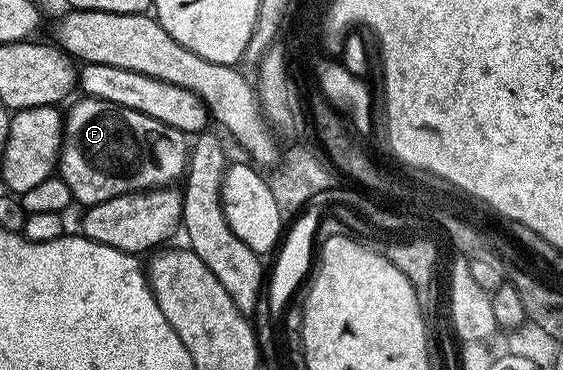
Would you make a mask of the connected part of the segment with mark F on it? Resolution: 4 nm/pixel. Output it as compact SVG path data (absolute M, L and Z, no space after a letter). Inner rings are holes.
M80 97L66 111L58 174L70 185L73 200L89 208L95 203L110 201L116 195L164 189L160 187L185 174L189 152L190 143L184 132L162 125L162 121L154 121L154 117L146 117L134 109Z

